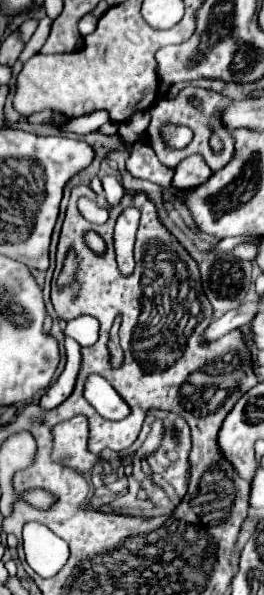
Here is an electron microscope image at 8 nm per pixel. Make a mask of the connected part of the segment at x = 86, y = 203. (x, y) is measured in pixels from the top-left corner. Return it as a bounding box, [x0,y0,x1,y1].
[77,197,109,225]

